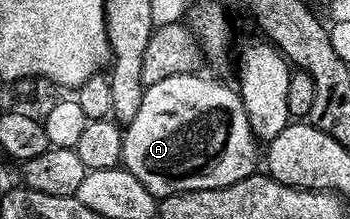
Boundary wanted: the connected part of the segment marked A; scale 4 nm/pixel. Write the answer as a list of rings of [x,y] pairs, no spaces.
[[[179,74],[183,75],[167,75],[144,90],[141,107],[123,132],[121,163],[125,170],[133,173],[133,177],[137,177],[137,181],[141,181],[141,185],[157,197],[228,187],[256,174],[258,167],[255,166],[261,163],[261,147],[238,90],[232,84],[230,87],[227,83],[206,79],[203,75]]]

